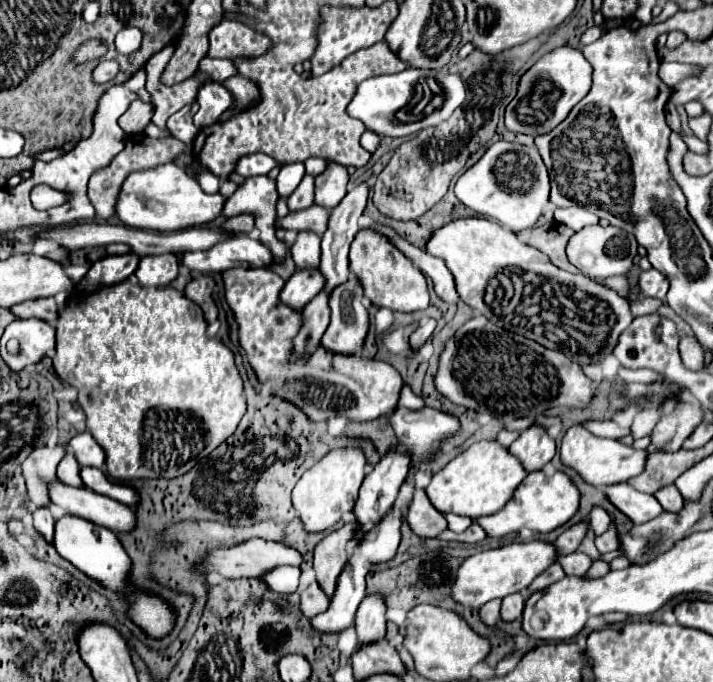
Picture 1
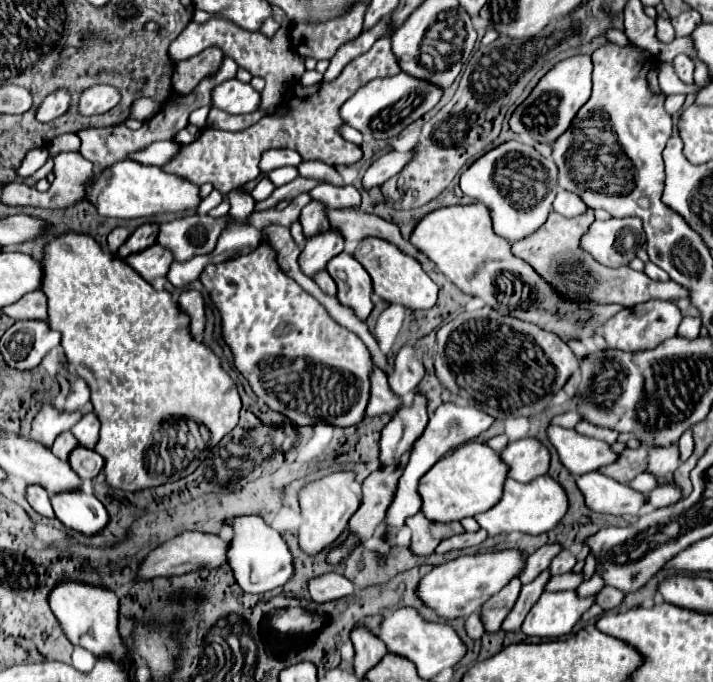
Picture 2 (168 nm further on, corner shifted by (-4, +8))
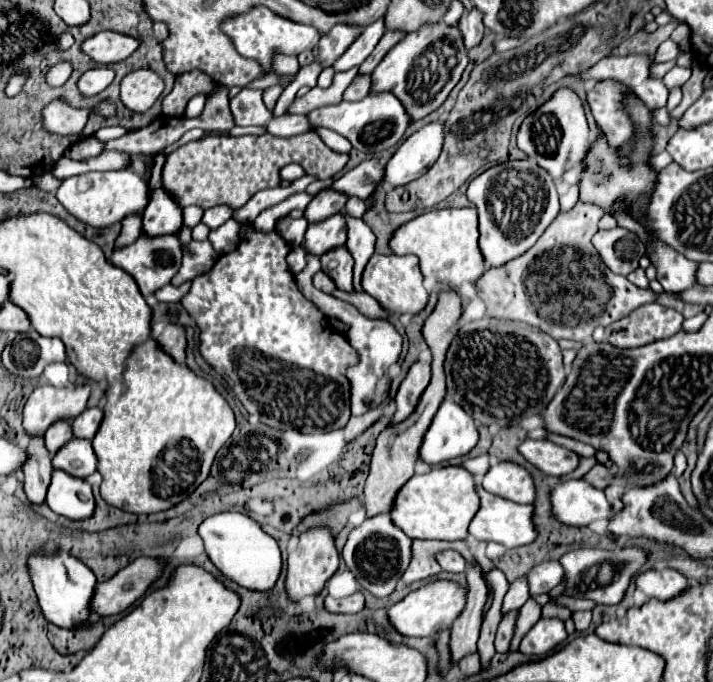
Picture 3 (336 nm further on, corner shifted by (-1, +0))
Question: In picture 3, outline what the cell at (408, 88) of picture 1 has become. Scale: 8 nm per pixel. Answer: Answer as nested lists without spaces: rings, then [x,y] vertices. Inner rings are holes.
[[[389,91],[367,95],[365,99],[353,101],[353,103],[341,101],[339,105],[319,107],[319,109],[311,111],[307,117],[313,127],[327,127],[327,129],[347,137],[351,141],[351,145],[361,153],[391,149],[393,145],[397,145],[397,141],[403,137],[405,129],[411,125],[411,117],[407,115],[407,111],[403,111],[403,105],[399,103],[399,99],[395,99],[395,95],[391,95]]]

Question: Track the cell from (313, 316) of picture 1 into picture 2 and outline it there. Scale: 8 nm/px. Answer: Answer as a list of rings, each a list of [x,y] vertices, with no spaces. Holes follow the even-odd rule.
[[[320,271],[312,277],[316,281],[316,285],[326,293],[326,295],[336,295],[336,283],[334,279],[328,275],[328,271]]]

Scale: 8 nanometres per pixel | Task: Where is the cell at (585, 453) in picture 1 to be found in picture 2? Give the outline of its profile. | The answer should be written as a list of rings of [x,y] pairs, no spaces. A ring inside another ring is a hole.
[[[550,425],[546,429],[548,441],[554,445],[560,463],[570,471],[572,477],[598,471],[600,467],[618,459],[608,443],[578,435],[574,429],[562,429]]]

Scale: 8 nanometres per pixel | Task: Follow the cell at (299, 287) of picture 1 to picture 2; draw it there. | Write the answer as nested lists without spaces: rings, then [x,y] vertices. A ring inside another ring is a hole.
[[[332,227],[320,235],[308,237],[298,259],[302,273],[306,273],[308,277],[316,275],[318,271],[326,269],[330,257],[338,255],[342,249],[344,249],[344,237],[340,231]]]

